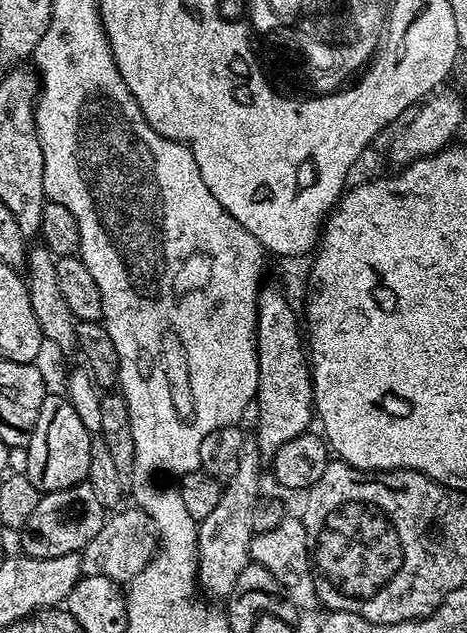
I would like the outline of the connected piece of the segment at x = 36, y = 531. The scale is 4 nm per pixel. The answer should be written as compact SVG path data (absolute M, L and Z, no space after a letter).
M86 484L70 486L64 490L58 490L52 494L43 494L37 504L37 509L33 511L33 516L29 516L29 521L25 523L22 530L18 531L17 538L23 545L22 553L28 558L52 558L53 556L65 556L66 554L79 554L101 532L105 521L105 508L101 500L93 493L93 488Z

